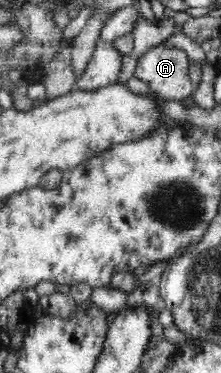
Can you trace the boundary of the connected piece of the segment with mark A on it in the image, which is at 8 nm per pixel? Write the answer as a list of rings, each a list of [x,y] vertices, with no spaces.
[[[160,43],[136,60],[133,77],[148,84],[158,97],[182,101],[195,94],[188,67],[189,58],[184,50]]]

